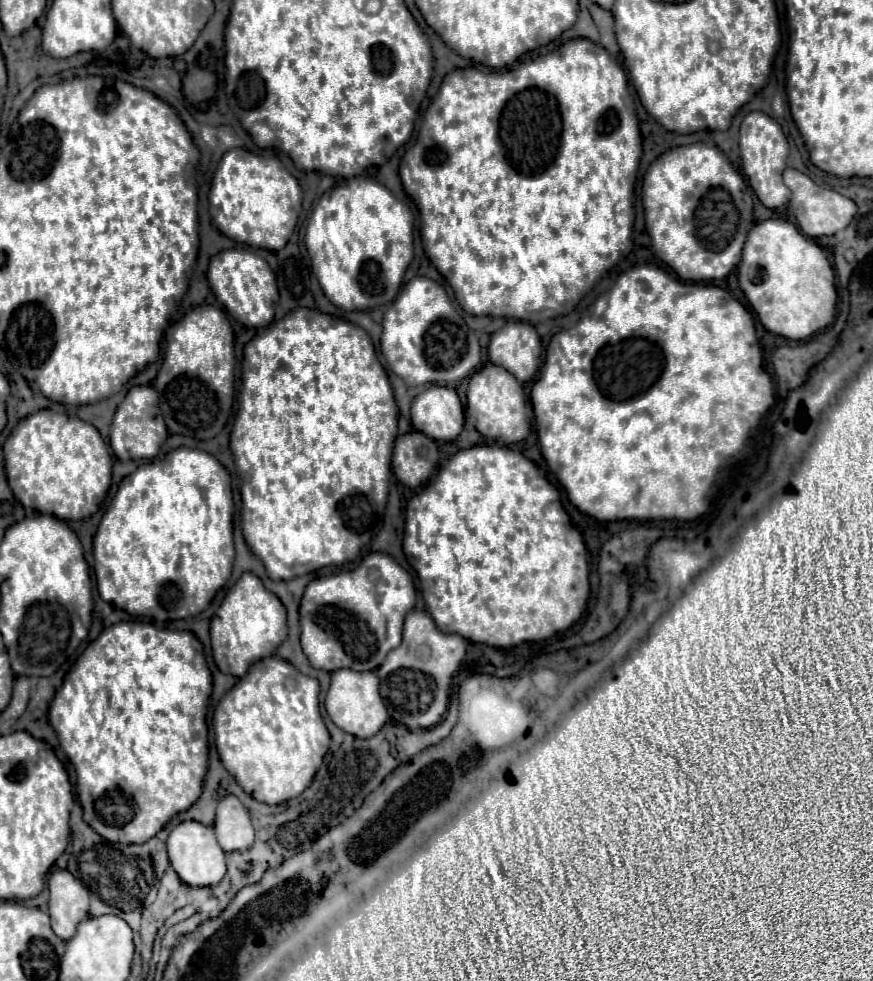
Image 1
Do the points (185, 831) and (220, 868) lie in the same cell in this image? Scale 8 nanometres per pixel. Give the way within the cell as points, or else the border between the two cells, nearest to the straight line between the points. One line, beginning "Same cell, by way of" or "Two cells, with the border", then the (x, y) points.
Same cell, by way of (200, 855)

